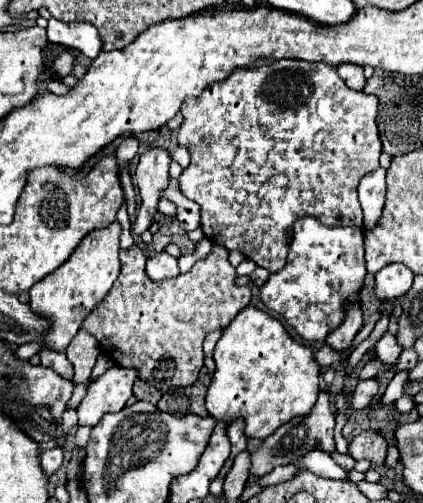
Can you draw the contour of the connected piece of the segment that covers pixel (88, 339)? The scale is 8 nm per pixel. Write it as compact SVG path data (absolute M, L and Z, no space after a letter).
M83 328L77 332L77 336L69 342L67 350L65 350L69 362L75 368L75 376L73 376L73 384L85 384L91 380L91 370L97 362L99 356L99 344L97 340L93 340L93 336L89 336L89 332L85 332Z

